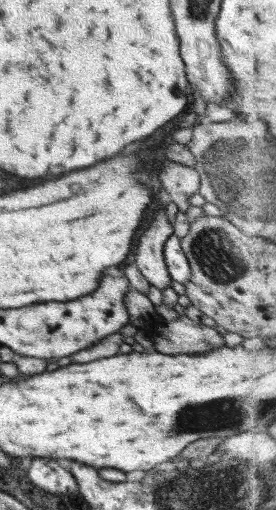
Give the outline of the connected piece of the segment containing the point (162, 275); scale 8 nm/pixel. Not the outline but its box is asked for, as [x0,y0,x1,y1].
[134,209,174,290]

